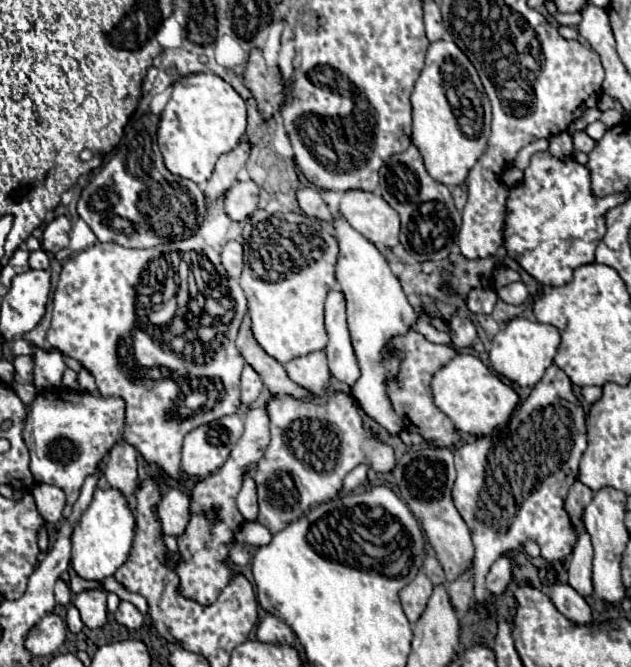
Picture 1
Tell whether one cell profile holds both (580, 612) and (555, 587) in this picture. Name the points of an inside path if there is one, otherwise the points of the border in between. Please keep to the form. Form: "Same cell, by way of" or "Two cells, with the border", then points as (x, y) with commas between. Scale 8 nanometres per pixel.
Same cell, by way of (573, 608), (572, 597)

